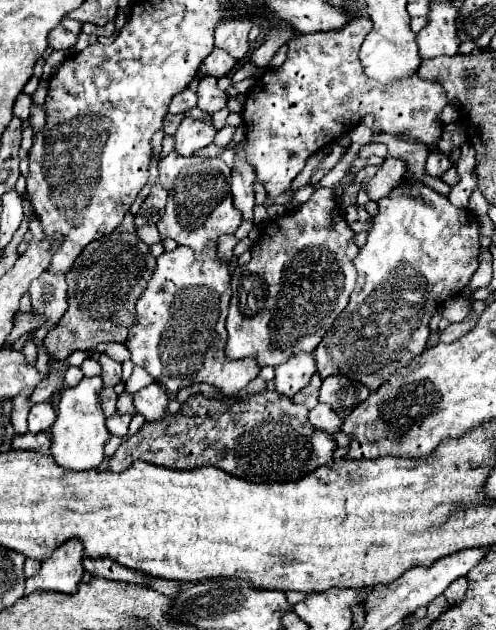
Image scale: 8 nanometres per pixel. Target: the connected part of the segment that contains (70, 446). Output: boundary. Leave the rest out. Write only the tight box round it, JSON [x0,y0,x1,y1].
[51,377,109,471]

